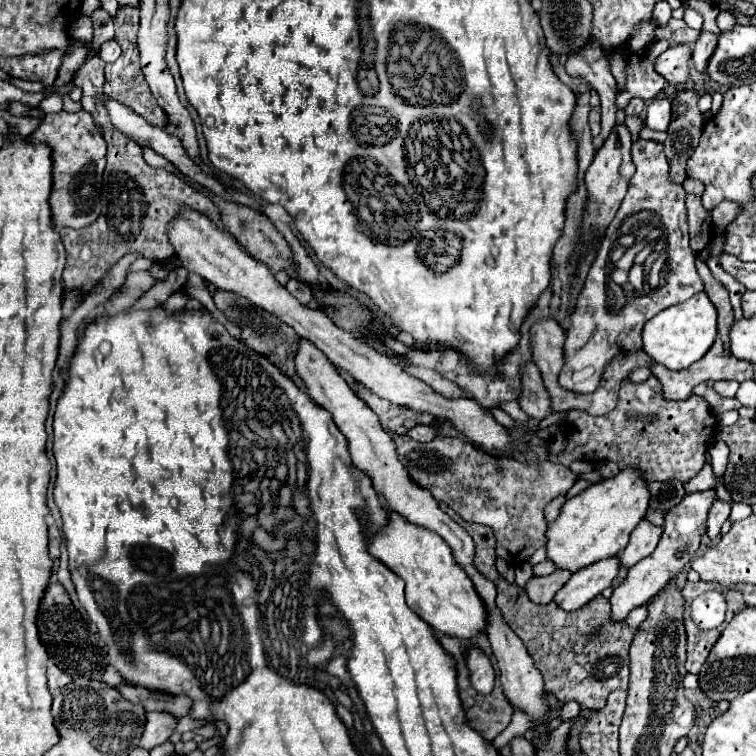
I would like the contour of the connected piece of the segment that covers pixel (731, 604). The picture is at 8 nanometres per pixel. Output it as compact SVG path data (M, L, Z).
M740 590L726 592L726 600L728 600L728 616L726 616L726 620L732 620L732 616L738 610L744 610L746 608L746 602L744 602L744 596L742 596Z

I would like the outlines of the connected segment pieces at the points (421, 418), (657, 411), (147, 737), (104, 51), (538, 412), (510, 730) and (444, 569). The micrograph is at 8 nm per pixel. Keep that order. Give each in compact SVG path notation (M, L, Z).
M358 384L358 396L378 414L382 426L386 430L392 430L396 434L406 434L410 428L418 426L418 424L432 424L432 416L420 414L420 412L412 412L410 408L400 408L396 404L390 404L388 400L378 398L376 394L370 394L364 386Z
M650 376L646 380L646 384L632 384L630 380L626 380L620 388L618 406L610 414L590 416L586 412L570 410L566 424L572 430L566 438L566 450L562 454L556 454L556 456L548 454L550 462L570 466L572 462L577 460L612 460L612 462L618 462L620 468L638 466L642 472L646 472L648 482L674 478L674 480L680 480L686 484L702 468L708 444L714 440L714 432L716 432L718 422L716 422L716 416L708 410L708 404L706 404L706 400L702 400L702 396L690 396L688 400L682 400L682 402L668 402L660 396L660 382L654 376Z
M148 712L146 718L148 718L148 724L146 724L146 730L144 730L138 746L144 750L152 750L154 746L158 746L170 738L170 734L176 728L176 718L170 714L164 714L164 712Z
M108 40L100 46L100 58L104 62L114 62L120 56L120 44L116 40Z
M528 364L522 372L522 398L520 406L536 420L544 420L552 414L552 398L542 382L542 376L534 364Z
M514 712L512 722L494 738L494 746L496 746L496 748L504 748L512 738L524 736L528 728L531 728L533 724L539 724L540 722L542 722L542 720L532 720L531 718L528 718L528 716L524 716L522 712Z
M390 512L388 526L372 538L368 550L406 582L408 606L434 630L460 640L474 640L486 634L486 604L476 592L468 572L456 562L452 548L436 532L416 526L404 520L404 516Z

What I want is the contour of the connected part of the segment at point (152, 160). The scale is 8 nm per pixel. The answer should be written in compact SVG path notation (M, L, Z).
M146 148L146 150L144 150L144 160L146 160L150 166L154 166L154 168L166 168L168 172L178 172L174 164L170 164L166 158L162 158L160 154L152 152L150 148Z

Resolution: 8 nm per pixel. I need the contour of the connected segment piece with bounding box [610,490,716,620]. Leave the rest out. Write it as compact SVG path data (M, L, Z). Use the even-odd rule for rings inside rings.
M702 490L688 494L678 506L674 506L666 518L664 518L664 532L660 538L658 548L644 560L640 560L636 566L630 568L626 580L614 590L610 604L612 604L612 618L624 620L632 608L638 608L642 604L648 604L658 592L662 592L676 574L696 556L700 548L700 538L706 534L706 518L716 502L716 490Z

